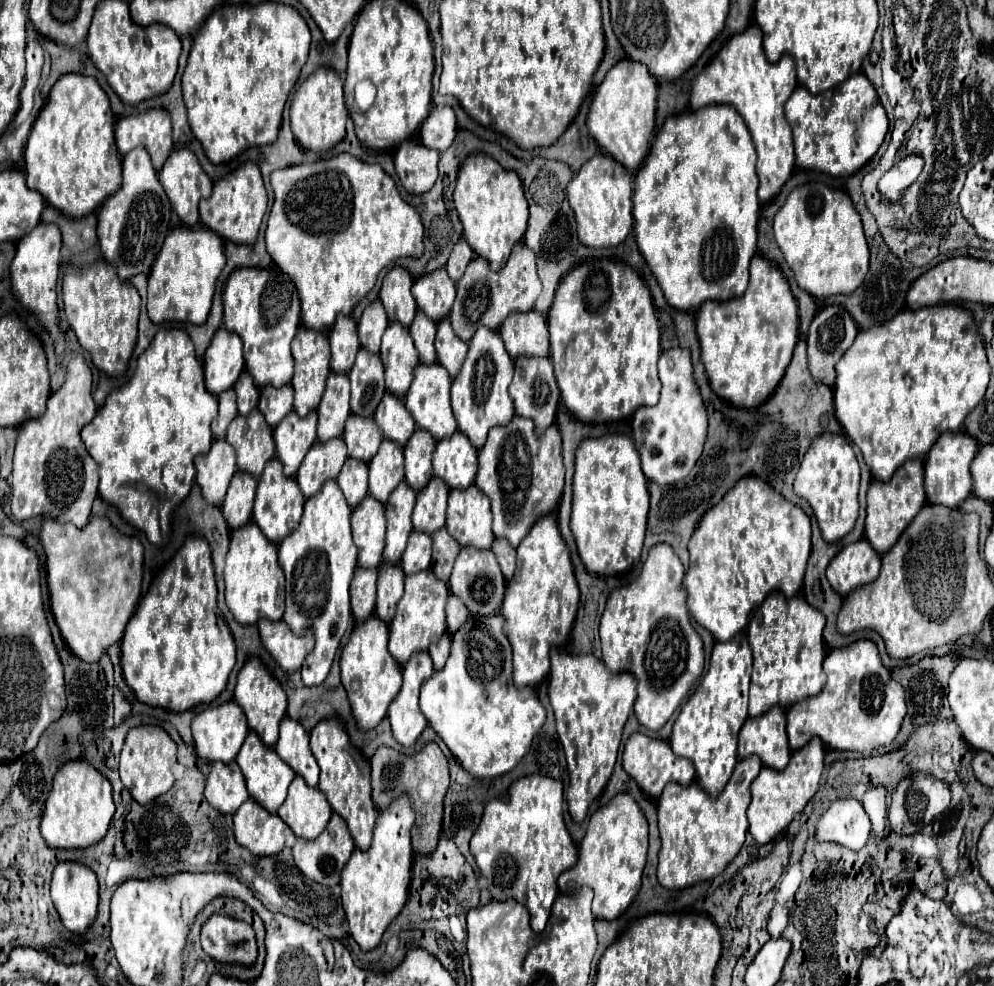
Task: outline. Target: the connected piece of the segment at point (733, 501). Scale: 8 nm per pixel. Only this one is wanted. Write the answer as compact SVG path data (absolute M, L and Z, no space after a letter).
M756 475L740 479L718 505L706 511L688 543L690 567L684 581L690 615L716 639L732 639L750 623L754 611L758 611L770 591L782 591L788 599L800 591L810 547L810 519L800 507L786 501Z

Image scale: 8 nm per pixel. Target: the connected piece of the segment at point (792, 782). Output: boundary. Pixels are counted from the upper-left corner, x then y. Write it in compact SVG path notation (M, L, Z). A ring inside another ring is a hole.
M818 737L810 739L802 749L794 751L786 769L774 771L770 767L762 767L760 775L752 783L752 803L748 807L748 833L758 845L770 843L804 809L804 805L818 791L822 771L824 771L824 743Z

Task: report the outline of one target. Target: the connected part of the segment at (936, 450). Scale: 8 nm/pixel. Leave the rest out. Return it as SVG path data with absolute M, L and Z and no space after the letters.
M964 431L940 435L940 439L928 451L924 463L924 489L926 489L928 503L944 505L950 509L960 507L960 503L972 493L970 463L976 457L976 453L978 453L978 441L974 441L974 437L966 435Z

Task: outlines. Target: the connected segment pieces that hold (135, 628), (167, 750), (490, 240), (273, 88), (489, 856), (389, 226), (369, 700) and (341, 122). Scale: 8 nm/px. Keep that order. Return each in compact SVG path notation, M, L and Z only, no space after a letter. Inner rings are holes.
M190 537L156 577L122 637L122 675L136 699L174 713L214 701L236 663L236 645L218 621L216 577L204 537Z
M140 725L130 729L122 755L120 755L120 779L128 787L134 801L140 805L150 803L152 799L164 795L174 785L172 767L176 763L176 743L170 735L156 725Z
M468 155L456 179L454 203L464 225L464 237L470 247L474 247L474 253L486 259L492 271L502 269L512 247L524 239L528 225L528 201L524 197L520 177L514 175L514 171L506 171L490 155Z
M264 2L260 5L220 5L194 37L188 65L182 77L188 123L194 137L200 139L206 157L214 163L228 163L242 151L258 145L270 145L278 137L286 99L298 81L310 47L310 29L290 5Z
M542 775L522 777L508 789L504 797L496 797L486 805L482 823L478 825L478 831L474 831L470 839L470 851L492 897L496 901L516 899L524 903L530 911L530 927L534 929L534 933L542 933L546 929L550 907L558 895L556 883L558 875L574 867L574 863L578 861L578 849L564 825L562 805L564 805L564 787L560 781Z
M340 153L340 155L334 155L330 159L324 159L324 161L304 163L304 165L294 165L294 167L284 167L284 169L272 171L270 183L272 183L272 189L274 189L274 205L272 205L268 227L266 227L266 247L268 247L270 257L278 265L278 269L284 271L286 275L290 275L290 279L294 281L294 285L298 289L300 313L302 313L302 325L304 327L310 327L310 329L316 329L316 331L332 331L332 327L336 323L336 317L352 313L352 309L358 305L358 301L370 293L370 289L374 287L374 283L378 279L378 273L388 263L392 263L392 261L396 261L400 257L422 257L422 251L424 251L424 227L422 227L422 221L420 221L420 213L400 197L394 179L376 163L374 165L362 163L360 159L352 157L350 153Z
M372 615L368 621L358 623L354 627L350 641L342 651L342 659L340 659L342 683L348 693L348 701L356 725L362 731L374 729L386 717L386 711L402 685L402 669L390 659L386 639L388 639L388 625L376 615Z
M320 67L296 89L296 97L290 107L290 123L298 145L310 151L328 151L344 139L348 111L344 105L342 87L344 83L334 69Z

